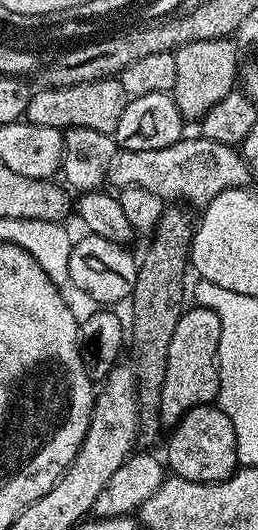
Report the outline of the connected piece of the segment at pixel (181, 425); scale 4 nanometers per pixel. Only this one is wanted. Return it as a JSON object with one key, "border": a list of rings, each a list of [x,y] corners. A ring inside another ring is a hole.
{"border":[[[206,403],[189,409],[189,413],[182,415],[170,431],[165,463],[172,476],[198,483],[216,483],[234,475],[240,466],[237,457],[237,435],[233,433],[233,423],[217,405]]]}

